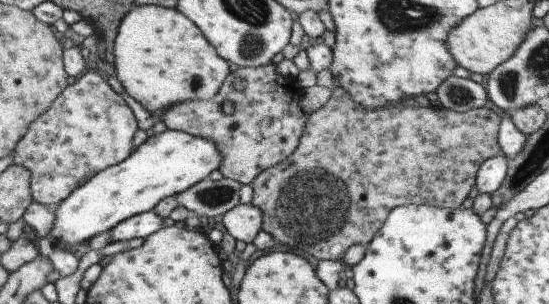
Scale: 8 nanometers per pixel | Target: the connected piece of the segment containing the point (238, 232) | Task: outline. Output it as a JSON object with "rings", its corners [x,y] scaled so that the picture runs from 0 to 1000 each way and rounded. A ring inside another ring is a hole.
{"rings":[[[434,671],[410,701],[404,734],[419,773],[434,793],[461,799],[479,757],[481,694],[455,671]]]}

